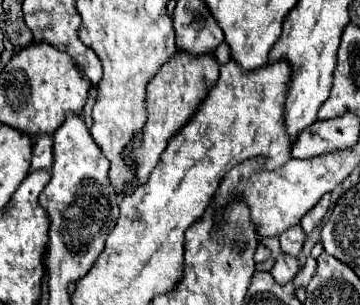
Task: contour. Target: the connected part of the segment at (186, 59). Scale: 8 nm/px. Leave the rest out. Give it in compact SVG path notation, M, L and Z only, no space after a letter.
M181 49L167 61L163 67L157 71L157 75L149 81L147 85L147 95L145 95L145 105L147 105L147 123L143 127L143 133L135 137L131 145L129 157L137 161L137 185L145 183L159 163L161 153L167 147L167 141L173 133L177 133L183 123L189 121L191 113L199 107L201 99L205 99L207 91L215 85L219 77L219 61L215 59L213 53L203 53L201 55L191 55L183 53Z

